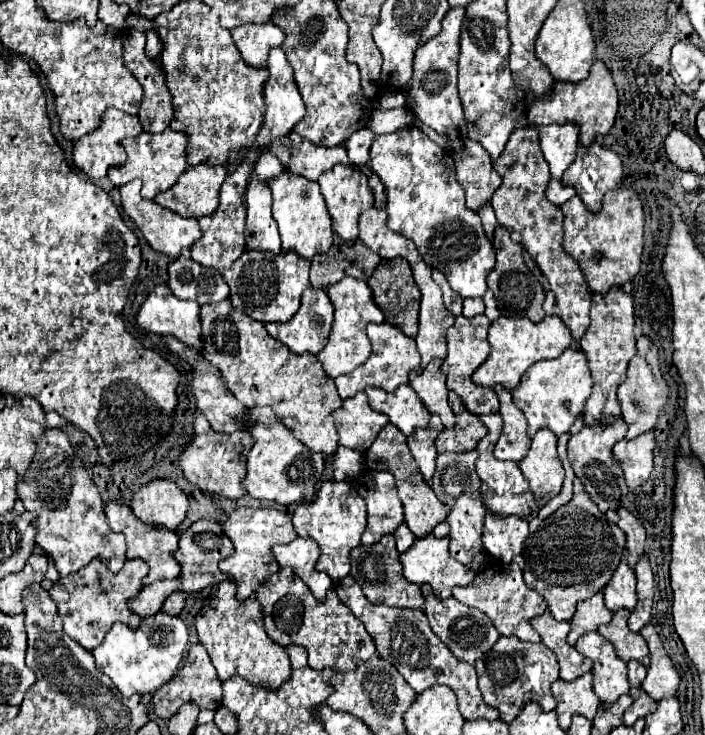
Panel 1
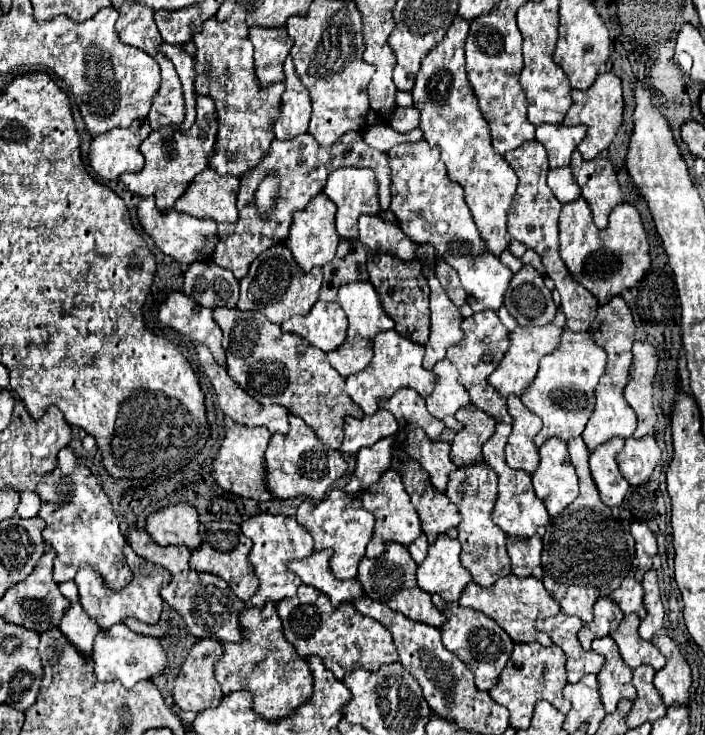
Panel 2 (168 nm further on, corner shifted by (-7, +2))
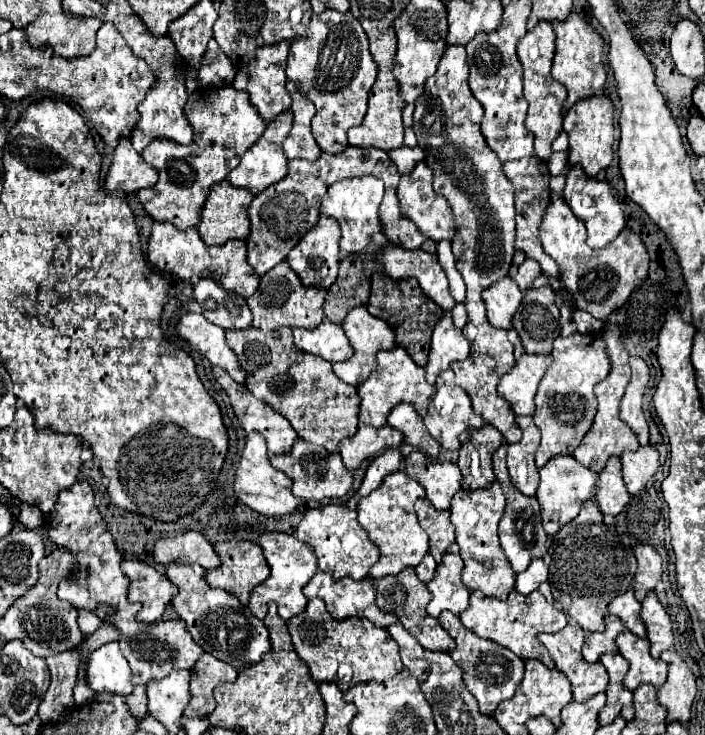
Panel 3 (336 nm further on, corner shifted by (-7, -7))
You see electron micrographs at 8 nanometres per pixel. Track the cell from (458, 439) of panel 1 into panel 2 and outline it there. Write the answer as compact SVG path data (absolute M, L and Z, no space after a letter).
M473 404L461 408L457 412L457 420L463 424L463 428L455 434L455 438L451 442L453 462L457 466L463 466L465 462L483 460L481 446L493 434L495 420L491 416L487 416L485 412L477 410Z

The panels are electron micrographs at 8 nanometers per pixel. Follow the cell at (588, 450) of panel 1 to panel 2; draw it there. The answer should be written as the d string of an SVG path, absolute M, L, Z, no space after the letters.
M613 438L597 446L597 450L589 450L589 466L591 466L593 480L599 488L601 500L611 508L621 506L629 492L629 484L621 476L615 462L615 456L623 448L623 442L625 442L623 438Z

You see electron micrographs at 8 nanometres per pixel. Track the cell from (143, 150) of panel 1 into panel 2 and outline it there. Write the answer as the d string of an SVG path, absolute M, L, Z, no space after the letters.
M197 96L197 120L189 130L175 130L165 126L161 130L151 132L139 146L141 154L145 156L145 166L139 172L121 174L121 182L127 190L135 192L137 196L153 196L159 210L173 208L175 200L185 192L189 182L207 168L207 158L215 148L217 138L217 116L213 108L213 100L207 96Z

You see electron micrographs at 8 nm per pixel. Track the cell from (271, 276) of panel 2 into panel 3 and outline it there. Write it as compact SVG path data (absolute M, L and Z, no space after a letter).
M287 261L279 263L271 271L267 271L261 277L261 287L253 297L247 299L247 305L253 313L253 327L259 329L279 329L283 325L287 327L299 327L299 329L315 329L323 321L323 301L325 301L325 289L317 287L301 287L299 277L289 267Z

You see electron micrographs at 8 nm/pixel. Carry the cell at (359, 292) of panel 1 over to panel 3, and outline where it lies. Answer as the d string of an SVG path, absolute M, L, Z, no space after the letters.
M355 307L355 309L351 309L349 315L345 317L345 321L343 321L343 331L345 331L351 347L355 349L355 355L349 361L345 361L345 363L333 365L333 371L337 373L339 379L345 379L345 383L359 387L375 371L375 355L379 351L387 351L387 349L395 347L395 333L393 333L393 329L385 321L375 319L367 311L367 307Z

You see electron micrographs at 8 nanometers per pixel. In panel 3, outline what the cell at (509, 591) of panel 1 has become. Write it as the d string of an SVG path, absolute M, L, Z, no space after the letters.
M473 591L469 609L461 613L461 623L475 635L479 635L483 639L491 639L491 641L511 649L523 661L539 659L545 667L555 669L553 659L549 657L547 649L541 645L537 635L561 631L567 625L567 615L563 611L559 611L557 607L553 607L551 603L547 603L547 599L539 591L533 591L529 595L521 595L521 593L513 591L507 601L497 601L497 599L491 599L489 595L485 595L483 591Z

